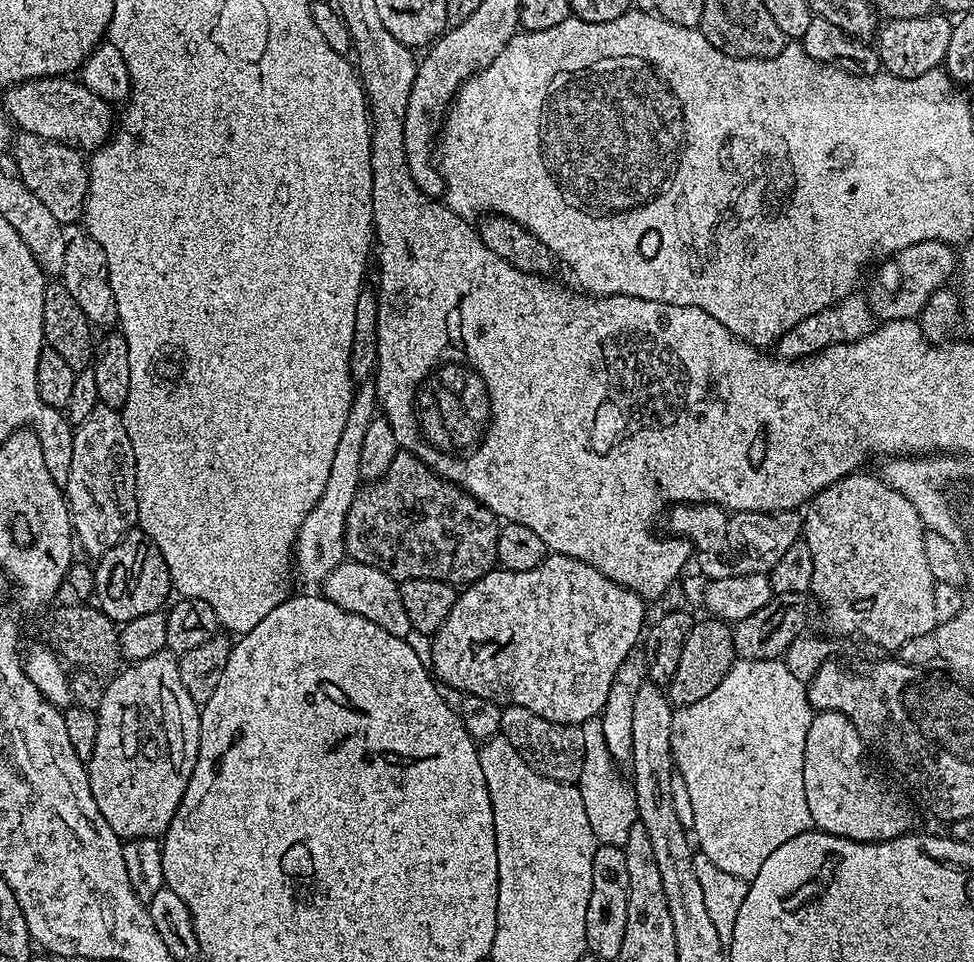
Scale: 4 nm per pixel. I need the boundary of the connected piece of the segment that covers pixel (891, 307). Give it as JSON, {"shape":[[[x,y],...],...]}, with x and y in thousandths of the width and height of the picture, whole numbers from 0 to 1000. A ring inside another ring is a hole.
{"shape":[[[952,249],[938,252],[938,256],[930,256],[930,260],[917,262],[907,271],[908,274],[899,283],[899,288],[891,295],[889,311],[896,330],[900,334],[940,333],[947,318],[955,311],[959,301],[970,298],[973,291],[978,290],[984,279],[984,266],[978,255]]]}

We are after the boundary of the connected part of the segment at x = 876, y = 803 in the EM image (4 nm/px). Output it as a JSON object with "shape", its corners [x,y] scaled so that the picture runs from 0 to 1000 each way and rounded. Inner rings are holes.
{"shape":[[[838,740],[835,743],[828,763],[825,785],[828,838],[835,858],[843,865],[894,877],[933,868],[940,857],[941,841],[937,833],[927,822],[919,823],[895,799],[887,782],[889,774],[881,759],[877,759],[873,746],[859,740]]]}

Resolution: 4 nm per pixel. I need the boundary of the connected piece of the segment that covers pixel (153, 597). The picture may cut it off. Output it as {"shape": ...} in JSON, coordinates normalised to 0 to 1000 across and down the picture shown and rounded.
{"shape":[[[142,547],[134,549],[125,563],[117,568],[117,572],[111,572],[98,583],[97,609],[97,624],[103,635],[123,651],[131,649],[138,642],[146,642],[146,638],[165,635],[174,627],[172,619],[178,619],[179,615],[166,572],[162,572],[162,568],[158,568],[158,563]]]}

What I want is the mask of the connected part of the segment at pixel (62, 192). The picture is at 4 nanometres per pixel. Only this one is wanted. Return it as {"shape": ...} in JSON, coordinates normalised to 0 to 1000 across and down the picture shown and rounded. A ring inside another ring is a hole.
{"shape":[[[17,136],[12,150],[12,166],[16,169],[15,182],[20,183],[41,209],[67,235],[81,230],[86,223],[86,211],[90,205],[90,172],[87,163],[72,152],[39,143],[39,139]]]}

